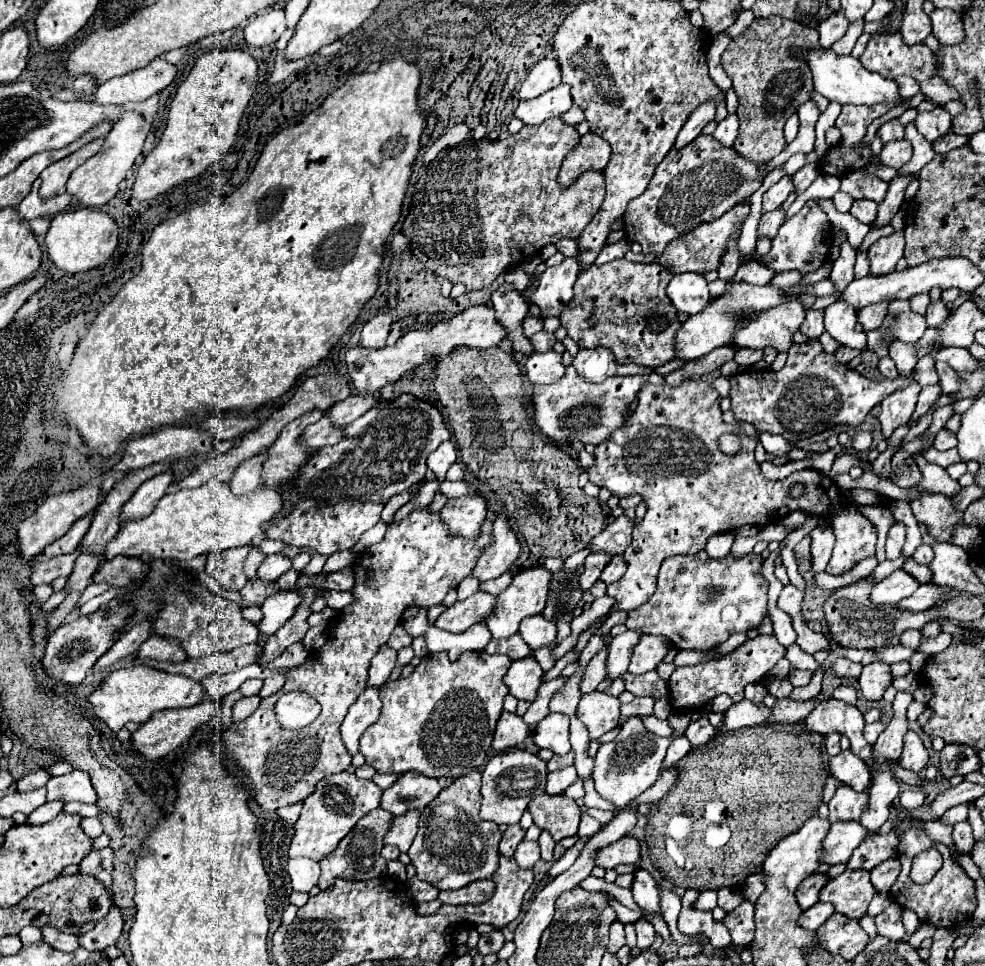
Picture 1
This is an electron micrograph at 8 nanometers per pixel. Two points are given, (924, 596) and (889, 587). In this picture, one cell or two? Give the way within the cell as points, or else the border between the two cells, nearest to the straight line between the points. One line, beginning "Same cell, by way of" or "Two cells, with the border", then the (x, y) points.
Two cells, with the border (895, 605), (898, 604), (900, 600), (908, 598), (908, 596), (911, 596), (914, 592), (916, 592), (916, 590), (920, 587), (920, 584)

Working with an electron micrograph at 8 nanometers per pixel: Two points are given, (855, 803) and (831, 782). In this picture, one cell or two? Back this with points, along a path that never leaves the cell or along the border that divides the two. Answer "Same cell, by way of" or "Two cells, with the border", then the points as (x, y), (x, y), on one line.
Two cells, with the border (828, 804), (840, 786), (848, 787)

